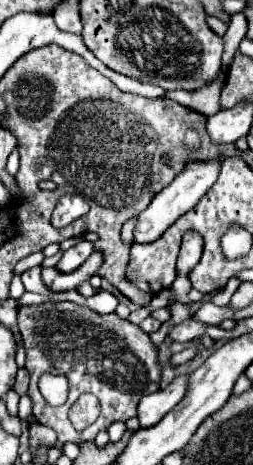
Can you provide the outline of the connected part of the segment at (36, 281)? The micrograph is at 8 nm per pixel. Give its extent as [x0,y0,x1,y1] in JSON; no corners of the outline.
[22,267,58,297]

